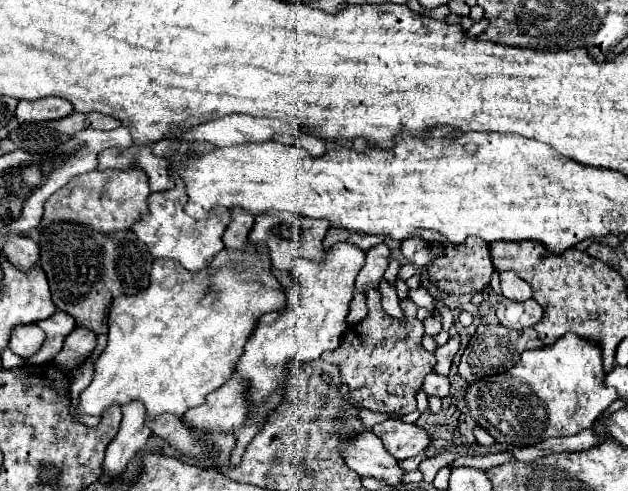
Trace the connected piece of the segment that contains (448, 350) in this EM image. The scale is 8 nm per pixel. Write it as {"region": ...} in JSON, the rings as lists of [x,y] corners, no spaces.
{"region":[[[454,335],[454,337],[450,337],[450,339],[448,339],[448,343],[446,343],[446,345],[438,347],[438,349],[434,351],[434,357],[436,357],[434,373],[448,375],[448,371],[450,371],[450,365],[452,365],[452,357],[456,355],[458,347],[460,347],[460,337],[458,337],[458,335]]]}

